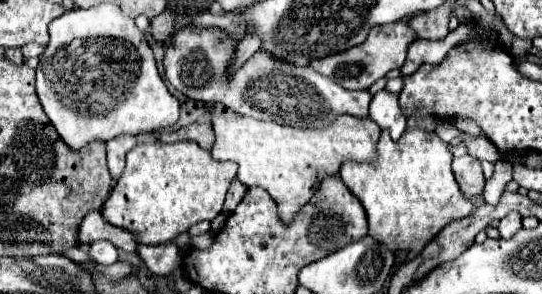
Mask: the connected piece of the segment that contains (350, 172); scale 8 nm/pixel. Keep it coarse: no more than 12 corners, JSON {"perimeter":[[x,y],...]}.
{"perimeter":[[383,131],[339,177],[369,235],[421,253],[473,213],[433,131]]}

